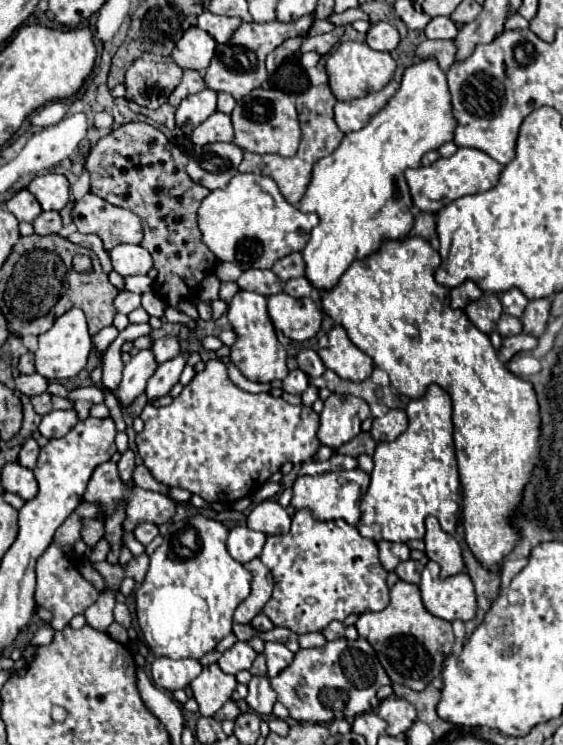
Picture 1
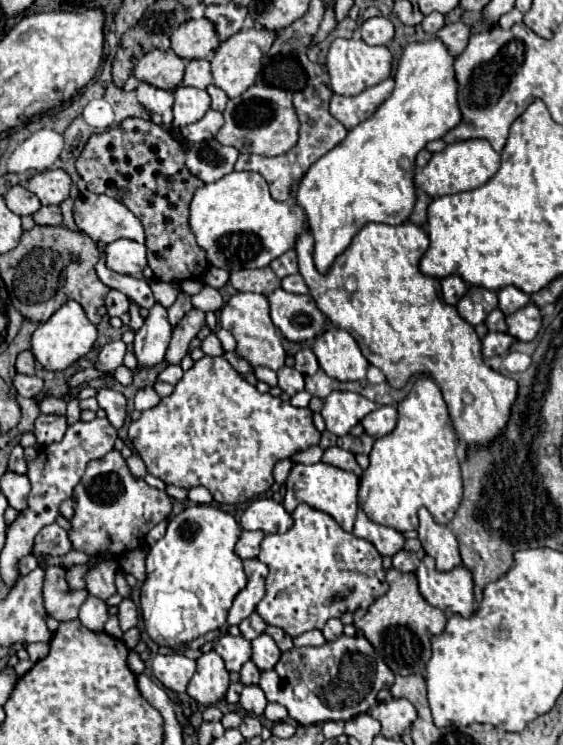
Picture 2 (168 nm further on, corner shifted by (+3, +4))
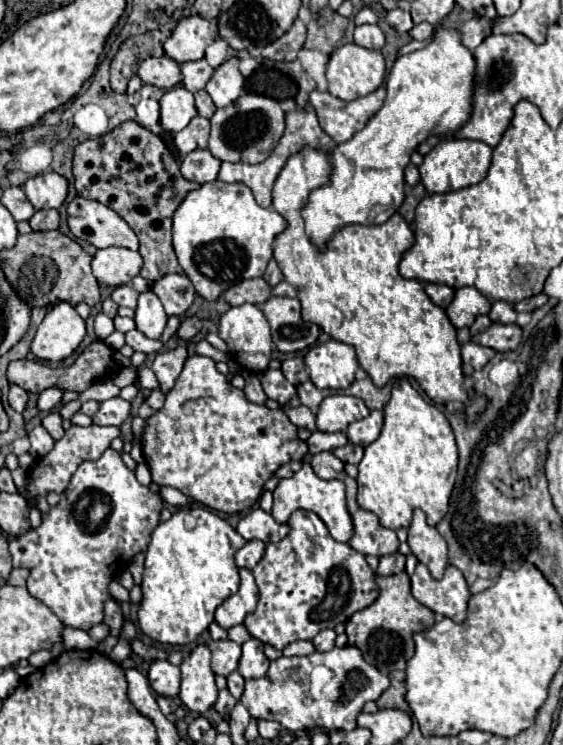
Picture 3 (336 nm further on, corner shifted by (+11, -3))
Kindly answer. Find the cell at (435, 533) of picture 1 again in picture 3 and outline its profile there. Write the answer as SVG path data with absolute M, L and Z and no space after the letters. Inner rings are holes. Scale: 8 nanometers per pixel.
M418 508L414 510L414 518L408 528L408 546L412 554L428 566L434 578L440 578L444 574L444 568L448 566L446 540L434 526L426 524L426 514Z

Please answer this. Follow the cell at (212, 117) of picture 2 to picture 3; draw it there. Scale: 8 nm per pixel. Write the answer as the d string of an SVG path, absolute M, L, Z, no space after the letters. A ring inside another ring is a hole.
M192 118L190 124L174 134L174 144L180 150L180 154L188 154L196 148L208 146L208 134L210 134L210 122L206 118Z

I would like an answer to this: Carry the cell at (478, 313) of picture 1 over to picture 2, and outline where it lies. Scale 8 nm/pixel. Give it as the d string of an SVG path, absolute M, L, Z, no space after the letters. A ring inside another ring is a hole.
M470 287L468 293L458 301L458 313L470 323L480 325L488 317L490 311L498 307L498 295L484 287Z

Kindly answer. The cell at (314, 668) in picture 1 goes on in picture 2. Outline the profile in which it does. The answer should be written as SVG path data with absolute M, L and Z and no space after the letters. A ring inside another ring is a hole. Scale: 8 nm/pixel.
M342 635L322 647L294 647L282 653L274 669L264 671L260 687L268 701L280 703L288 709L290 717L300 725L314 725L326 721L348 721L372 709L380 689L388 689L394 673L378 657L370 641L362 635Z

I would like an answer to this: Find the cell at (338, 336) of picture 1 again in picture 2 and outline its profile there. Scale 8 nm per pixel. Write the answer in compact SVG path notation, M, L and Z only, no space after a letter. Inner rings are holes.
M336 327L328 329L324 335L316 337L312 351L328 377L338 381L366 379L368 361L348 331Z

